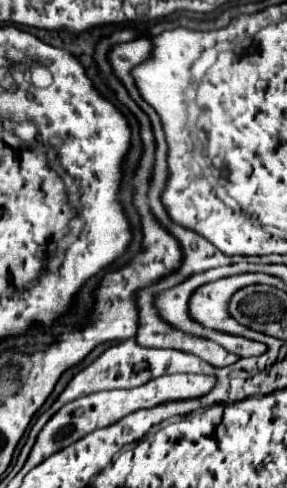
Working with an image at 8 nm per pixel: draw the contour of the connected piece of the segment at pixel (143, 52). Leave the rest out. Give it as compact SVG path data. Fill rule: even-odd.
M134 39L134 41L126 41L126 43L120 43L120 45L114 45L108 53L108 61L112 65L112 73L120 79L120 83L126 87L126 91L130 93L130 97L134 99L134 103L144 111L144 113L150 113L154 115L154 119L150 119L152 123L152 131L158 133L162 131L162 125L160 125L160 119L158 115L154 113L154 109L150 109L146 105L146 101L142 101L138 89L134 87L132 83L132 77L130 77L130 69L138 63L142 63L142 59L146 59L150 55L150 39Z

